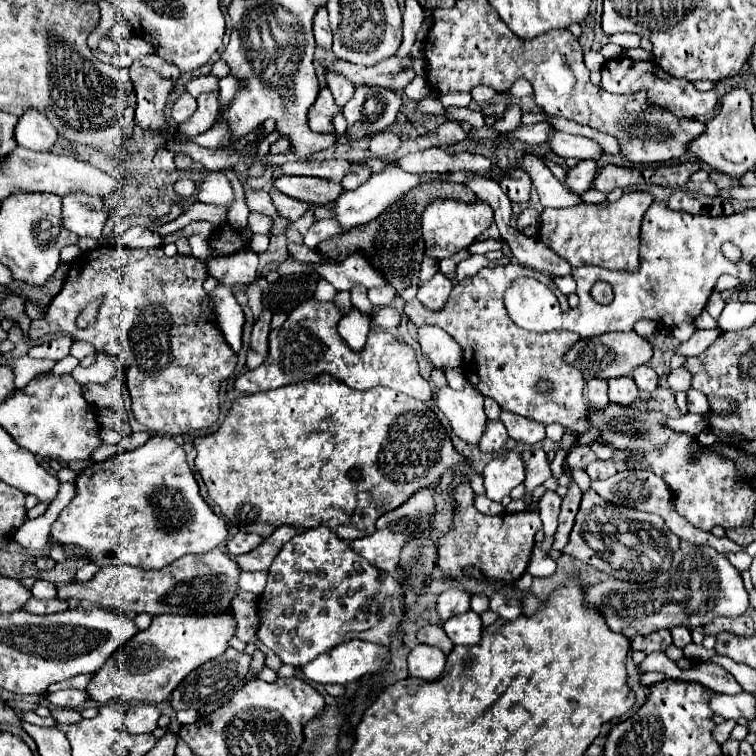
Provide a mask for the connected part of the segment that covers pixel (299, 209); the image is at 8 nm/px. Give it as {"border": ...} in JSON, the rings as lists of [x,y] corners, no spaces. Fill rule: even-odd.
{"border":[[[271,190],[269,194],[271,194],[271,200],[273,200],[279,216],[289,218],[291,222],[295,222],[297,218],[301,218],[301,216],[307,212],[307,208],[309,208],[307,204],[303,204],[303,202],[299,202],[299,200],[293,200],[293,198],[277,192],[277,190]]]}

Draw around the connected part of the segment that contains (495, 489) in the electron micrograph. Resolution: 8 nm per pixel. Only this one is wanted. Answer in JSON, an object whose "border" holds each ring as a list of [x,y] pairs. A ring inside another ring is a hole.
{"border":[[[515,450],[503,452],[483,468],[485,496],[493,502],[501,502],[503,496],[507,496],[515,486],[523,482],[523,478],[525,468],[521,454]]]}

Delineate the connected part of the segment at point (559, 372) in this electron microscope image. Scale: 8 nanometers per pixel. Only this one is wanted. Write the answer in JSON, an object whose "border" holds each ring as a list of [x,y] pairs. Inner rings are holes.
{"border":[[[519,264],[491,266],[481,268],[475,276],[461,280],[453,286],[445,310],[429,312],[421,306],[419,300],[405,304],[405,316],[415,324],[435,324],[443,328],[449,336],[457,340],[463,348],[463,368],[465,376],[483,396],[493,398],[503,410],[541,422],[543,426],[561,424],[575,432],[589,430],[589,406],[583,398],[585,378],[579,370],[563,362],[567,346],[573,346],[579,336],[571,330],[553,330],[545,334],[533,334],[519,328],[507,314],[503,304],[503,292],[511,280],[519,276],[535,276],[533,270],[527,270]],[[547,380],[551,384],[551,394],[537,390],[537,384]]]}

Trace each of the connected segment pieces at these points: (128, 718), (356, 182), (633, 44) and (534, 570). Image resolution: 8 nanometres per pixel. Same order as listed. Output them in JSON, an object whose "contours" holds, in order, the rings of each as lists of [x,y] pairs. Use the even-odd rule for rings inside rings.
{"contours":[[[[137,704],[129,706],[125,712],[125,726],[131,734],[153,732],[157,728],[159,710],[153,704]]],[[[349,162],[351,164],[351,172],[347,172],[345,176],[343,176],[343,186],[345,186],[345,190],[353,190],[355,186],[361,186],[369,176],[371,176],[371,170],[369,170],[369,166],[365,166],[365,164],[361,164],[361,162]]],[[[613,34],[611,38],[609,38],[613,44],[619,44],[623,50],[629,50],[629,48],[639,48],[639,36],[637,34]]],[[[534,546],[527,566],[527,571],[538,578],[546,578],[554,574],[556,570],[556,561],[548,553]]]]}

